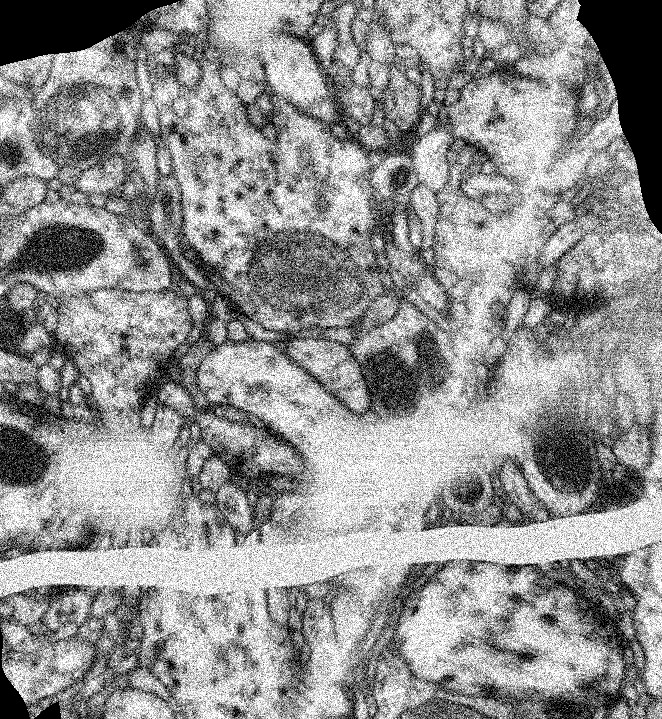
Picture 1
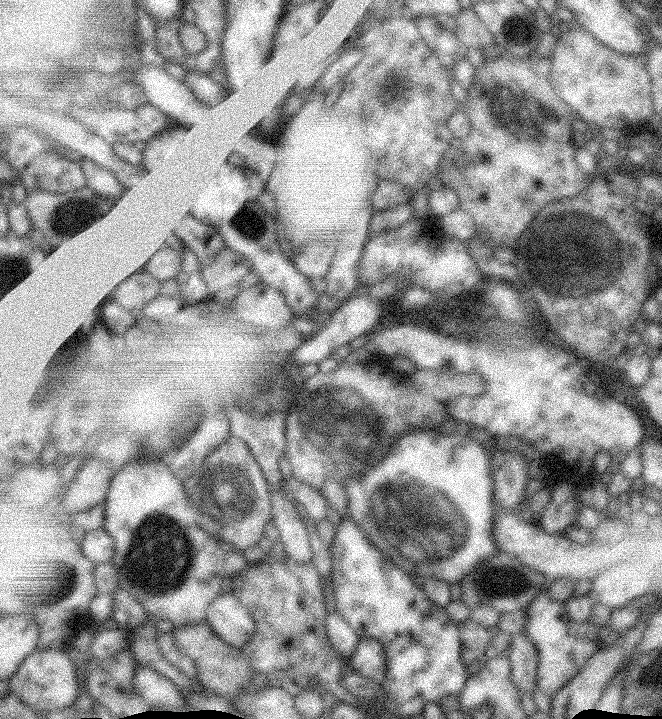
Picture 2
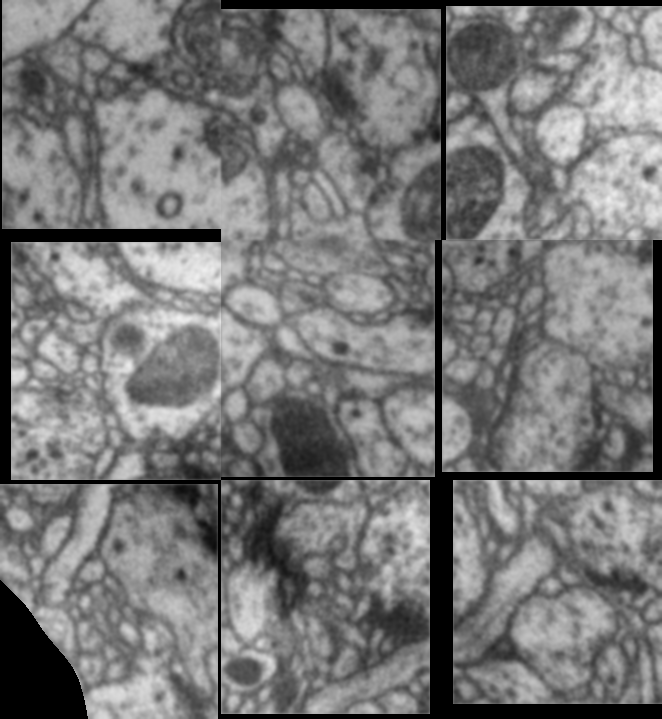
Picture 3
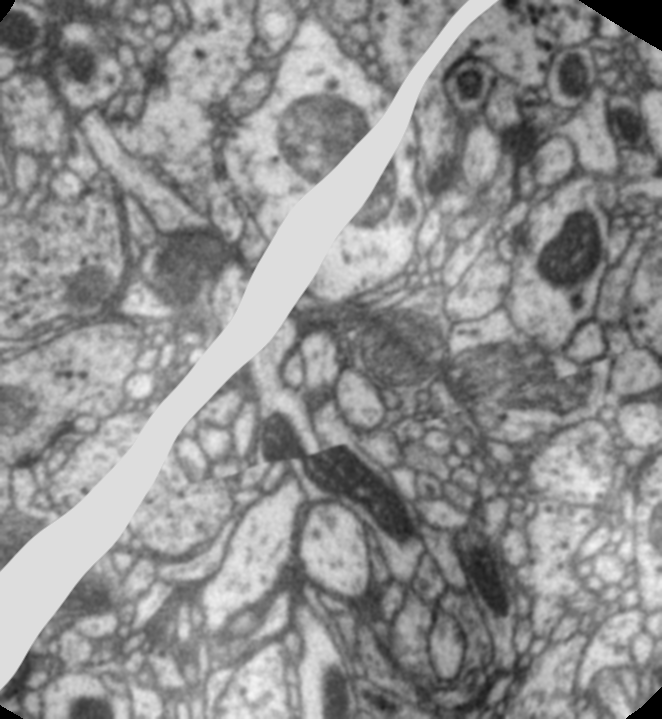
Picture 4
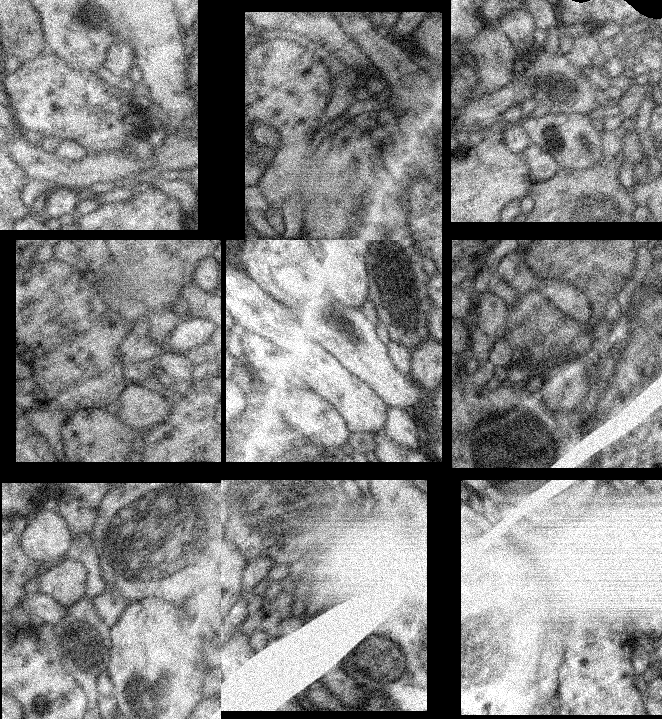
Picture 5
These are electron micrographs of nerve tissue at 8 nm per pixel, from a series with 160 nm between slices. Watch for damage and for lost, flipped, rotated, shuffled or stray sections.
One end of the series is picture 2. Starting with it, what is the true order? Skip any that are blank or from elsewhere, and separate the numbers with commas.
2, 4, 5, 3, 1

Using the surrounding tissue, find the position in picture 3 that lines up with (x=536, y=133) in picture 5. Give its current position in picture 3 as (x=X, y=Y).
(x=250, y=661)

